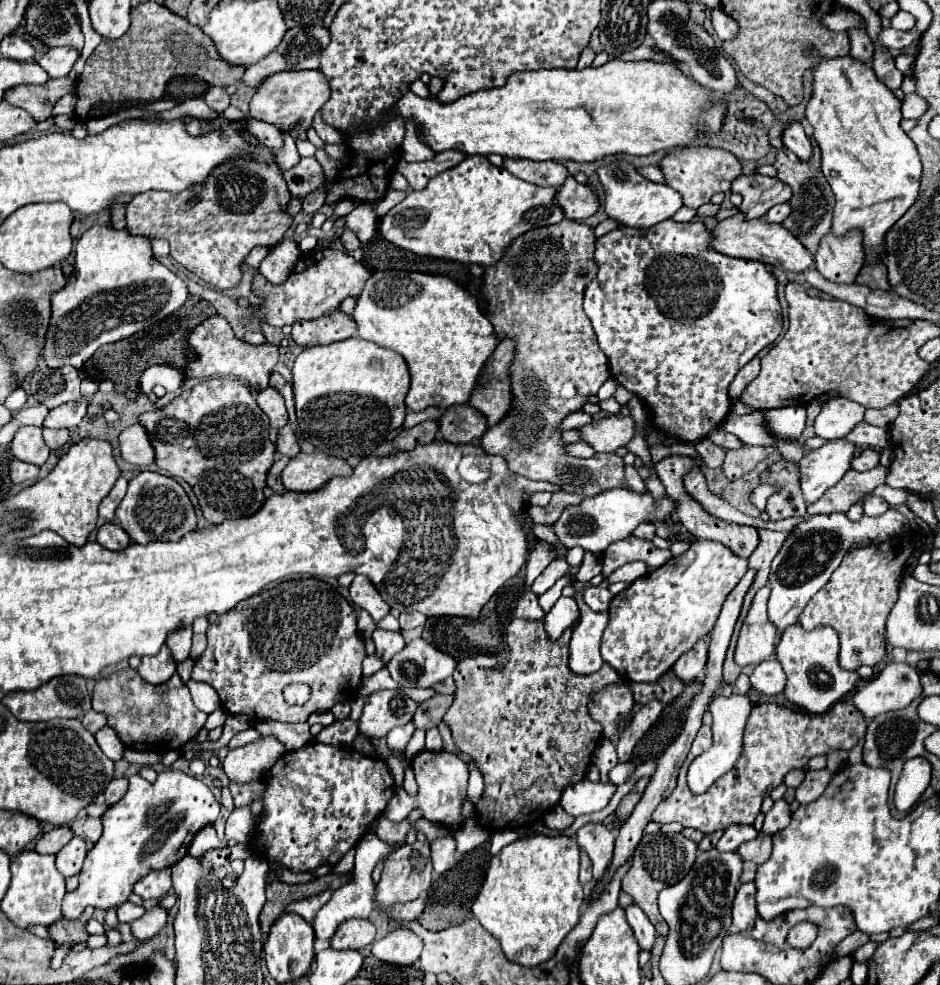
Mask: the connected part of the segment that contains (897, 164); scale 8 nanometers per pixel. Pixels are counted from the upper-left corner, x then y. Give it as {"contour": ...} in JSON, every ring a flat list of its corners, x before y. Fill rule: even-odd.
{"contour":[[850,56,820,60,814,68,814,96,806,106,806,118,814,126,814,138,822,150,822,172,836,198,830,232,840,238,850,230,860,230,864,238,866,264,880,262,886,232,914,204,920,190,922,162,914,142,900,128,900,106,900,100,882,82,878,82,874,70]]}

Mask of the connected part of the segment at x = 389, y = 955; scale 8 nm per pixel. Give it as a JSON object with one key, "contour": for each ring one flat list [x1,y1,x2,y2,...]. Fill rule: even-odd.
{"contour":[[398,928,374,942,372,954,388,964,396,966,412,966,420,958,422,940,408,928]]}

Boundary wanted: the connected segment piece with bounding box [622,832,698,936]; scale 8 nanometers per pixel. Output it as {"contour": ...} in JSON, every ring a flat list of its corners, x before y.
{"contour":[[662,832,642,836,640,844,634,850,634,862,632,862,630,872,622,880,622,890,626,894,630,894,634,898,634,902,646,912,646,916,656,926,656,932,660,936,668,934,668,924,660,918,660,912,658,912,658,904,656,904,658,892,666,886,676,884,678,880,682,880,688,874,688,870,692,868,692,864,696,860,696,850,698,850,698,844,684,838,682,834,662,834]]}

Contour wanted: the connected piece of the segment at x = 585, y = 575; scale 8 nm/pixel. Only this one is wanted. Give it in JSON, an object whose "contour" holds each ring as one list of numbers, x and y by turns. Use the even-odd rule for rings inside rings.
{"contour":[[585,551,584,559,576,575,577,581,589,582,594,576,601,574,602,567,597,567,598,560,589,551]]}

